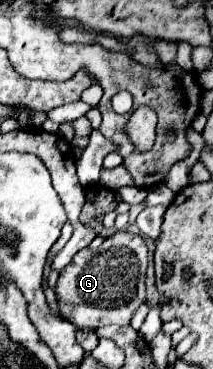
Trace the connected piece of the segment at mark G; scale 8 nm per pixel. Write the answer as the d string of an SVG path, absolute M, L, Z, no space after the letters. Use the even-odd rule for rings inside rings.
M117 231L107 237L99 249L81 249L71 265L63 269L57 281L57 301L63 319L69 319L81 329L103 325L129 325L135 311L147 303L145 293L147 243L143 237Z

